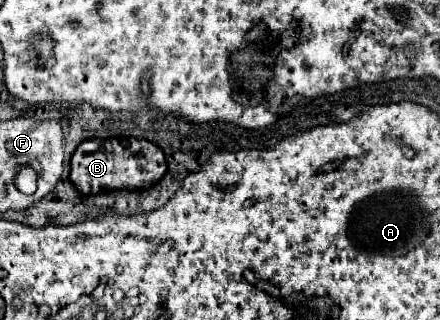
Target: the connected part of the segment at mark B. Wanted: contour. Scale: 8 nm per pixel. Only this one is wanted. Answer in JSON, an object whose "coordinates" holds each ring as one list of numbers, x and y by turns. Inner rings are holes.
{"coordinates":[[89,138,83,140,71,156,71,182,85,196,109,192,115,188,149,188,157,180,161,180,167,170,165,154,157,144,145,138]]}

